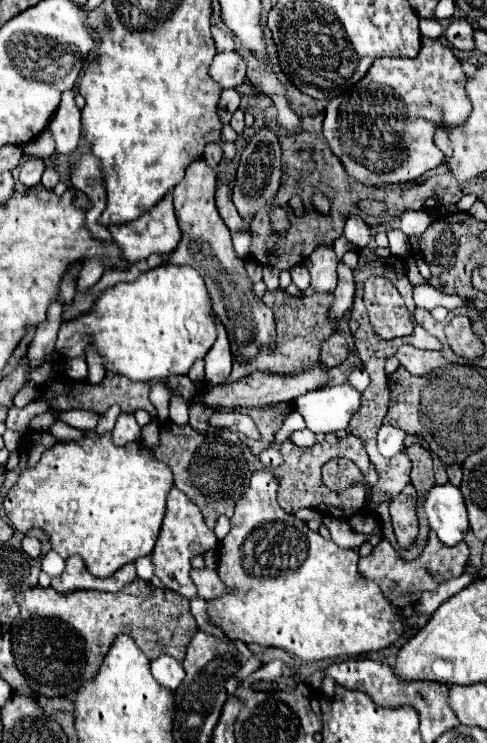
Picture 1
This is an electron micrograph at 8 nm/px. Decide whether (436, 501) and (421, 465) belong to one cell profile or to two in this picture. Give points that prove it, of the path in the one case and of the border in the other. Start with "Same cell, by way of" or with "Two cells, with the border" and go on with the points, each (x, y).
Two cells, with the border (426, 517), (423, 506), (426, 502), (426, 497), (428, 496), (430, 489), (432, 489), (432, 487), (435, 487), (435, 485)

